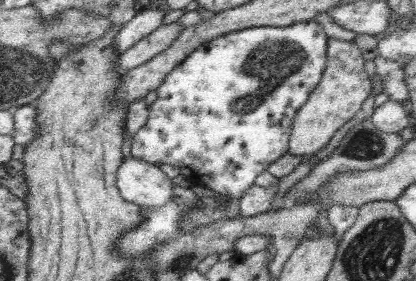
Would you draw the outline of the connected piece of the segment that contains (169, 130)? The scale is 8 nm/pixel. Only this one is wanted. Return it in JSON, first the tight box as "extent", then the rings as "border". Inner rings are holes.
{"extent":[131,19,328,233],"border":[[[313,19],[310,21],[301,21],[293,23],[284,27],[279,25],[259,25],[258,27],[249,27],[239,29],[238,31],[228,32],[223,36],[218,36],[213,40],[209,40],[205,44],[199,45],[193,52],[181,62],[177,64],[171,72],[167,74],[167,78],[163,80],[163,84],[157,88],[157,100],[154,103],[147,106],[149,115],[147,122],[141,130],[135,132],[131,140],[131,155],[137,157],[143,161],[147,161],[151,164],[171,164],[171,166],[177,166],[186,173],[188,179],[199,185],[205,185],[214,191],[218,192],[226,198],[226,204],[220,202],[219,208],[206,208],[205,206],[197,206],[193,208],[187,216],[183,216],[179,220],[179,230],[185,233],[185,231],[193,231],[195,227],[201,227],[207,225],[223,216],[225,211],[221,210],[221,205],[229,207],[230,197],[238,198],[241,200],[241,195],[253,186],[255,178],[261,175],[267,167],[275,162],[278,158],[281,158],[285,153],[289,152],[289,139],[292,132],[292,122],[297,111],[307,102],[309,94],[315,90],[316,84],[319,84],[324,72],[324,68],[327,66],[327,46],[328,37],[323,31],[321,24],[317,23]]]}

